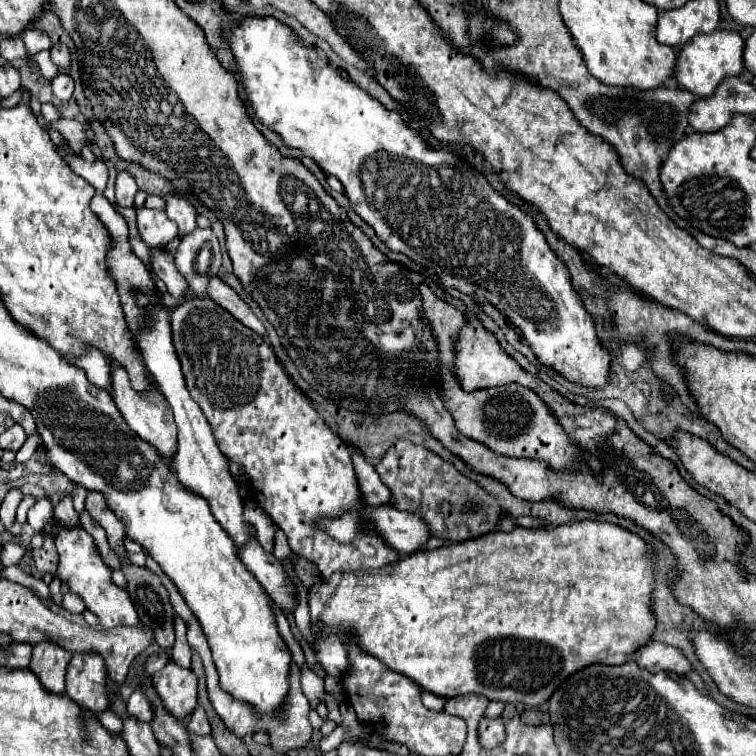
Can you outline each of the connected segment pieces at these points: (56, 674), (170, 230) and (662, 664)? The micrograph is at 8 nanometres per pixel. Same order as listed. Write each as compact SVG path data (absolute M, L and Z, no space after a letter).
M44 640L38 646L34 646L30 670L38 676L46 690L60 694L64 692L64 676L70 656L72 652L68 652L66 648L54 646L50 644L50 640Z
M138 208L138 230L148 246L166 246L178 234L176 222L172 222L164 210L150 208Z
M648 642L642 650L630 656L630 660L638 662L642 668L650 672L676 672L676 674L686 674L692 670L692 664L688 658L674 646L660 644L660 642Z

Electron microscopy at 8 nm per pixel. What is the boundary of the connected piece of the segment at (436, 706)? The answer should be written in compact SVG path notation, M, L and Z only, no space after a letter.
M423 689L421 698L424 702L424 705L431 710L433 709L434 711L441 711L446 705L442 696L436 696L435 694Z

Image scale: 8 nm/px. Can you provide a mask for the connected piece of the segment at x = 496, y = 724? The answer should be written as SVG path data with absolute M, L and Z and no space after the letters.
M482 718L482 720L480 720L480 744L482 744L484 748L494 748L494 746L498 746L502 740L504 740L502 720L500 720L500 718L496 718L496 720Z

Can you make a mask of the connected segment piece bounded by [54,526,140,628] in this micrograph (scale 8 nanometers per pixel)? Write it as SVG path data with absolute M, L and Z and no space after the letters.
M62 526L58 530L58 534L54 536L54 544L56 544L58 556L60 556L56 576L60 578L62 584L68 586L68 590L72 594L76 594L84 600L86 608L100 618L104 628L112 628L112 626L120 626L120 624L132 624L132 626L140 624L136 608L134 608L128 592L118 588L112 582L112 568L106 566L100 552L96 550L92 536L82 526L76 526L76 528Z

